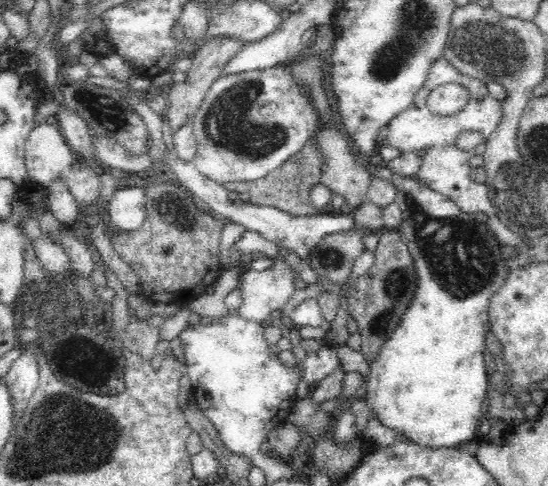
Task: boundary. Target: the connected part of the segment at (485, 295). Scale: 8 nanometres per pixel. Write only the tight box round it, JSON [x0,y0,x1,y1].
[367,164,512,449]

